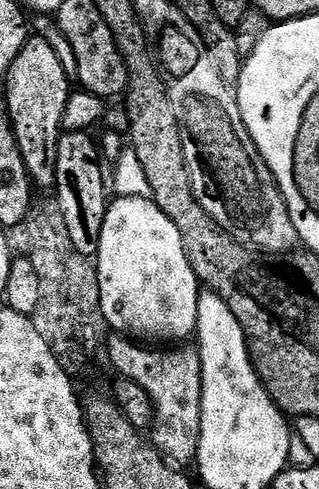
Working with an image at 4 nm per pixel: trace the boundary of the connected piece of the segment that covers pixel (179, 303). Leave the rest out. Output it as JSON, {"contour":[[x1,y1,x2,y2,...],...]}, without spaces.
{"contour":[[113,198,108,204,108,212,104,215,104,224,100,229,100,243,96,246,94,256,94,273,98,277,98,285,100,286,100,312,104,315,104,322,109,328,112,327,121,336,127,337,133,341,148,341,144,339,157,339,157,344,168,345,171,339,189,339,193,338,196,330,196,322,198,321,198,301,202,284,197,279,194,269,188,260,188,254,184,248,182,241,182,233,178,233,178,225,174,225,174,221,170,221,170,217,166,217,166,213,162,213,162,209,158,209,158,205,153,203,151,199,122,199]]}

